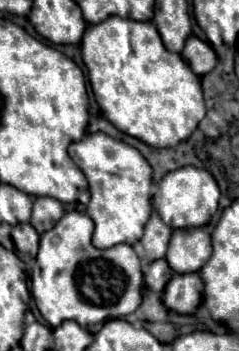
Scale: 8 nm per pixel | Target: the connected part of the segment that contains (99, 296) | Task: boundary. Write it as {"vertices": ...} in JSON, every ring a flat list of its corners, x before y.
{"vertices":[[69,211,53,229,41,235,37,253,41,283,31,289,31,295,51,327,59,327,67,319,89,327,107,319,125,317,141,305,143,273,133,247,115,245,111,249,97,249,91,243,93,227,87,213]]}

